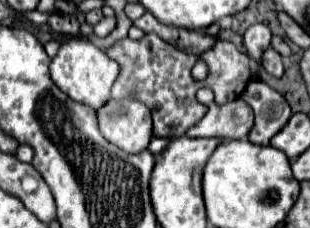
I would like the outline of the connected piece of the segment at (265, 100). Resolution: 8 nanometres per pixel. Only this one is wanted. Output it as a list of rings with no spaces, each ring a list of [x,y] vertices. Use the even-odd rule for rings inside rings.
[[[250,82],[242,94],[242,100],[252,106],[256,116],[252,134],[248,134],[250,142],[268,146],[272,136],[276,136],[292,116],[288,102],[264,82]]]

